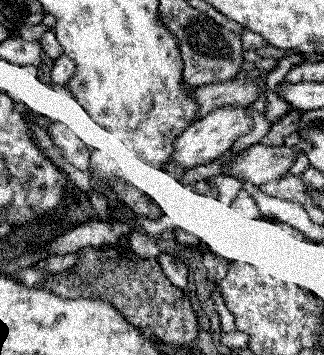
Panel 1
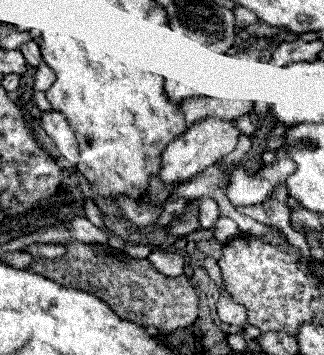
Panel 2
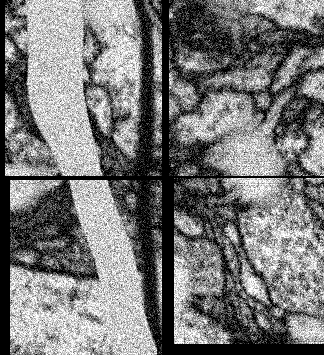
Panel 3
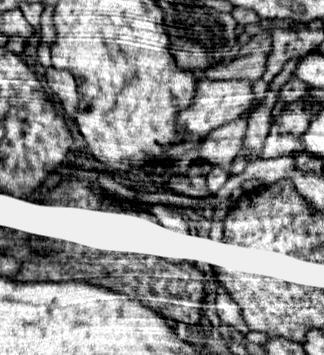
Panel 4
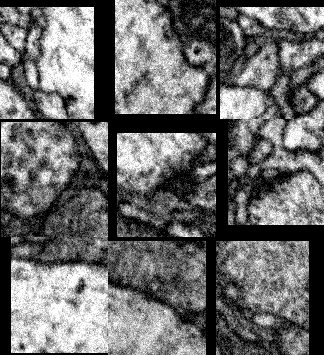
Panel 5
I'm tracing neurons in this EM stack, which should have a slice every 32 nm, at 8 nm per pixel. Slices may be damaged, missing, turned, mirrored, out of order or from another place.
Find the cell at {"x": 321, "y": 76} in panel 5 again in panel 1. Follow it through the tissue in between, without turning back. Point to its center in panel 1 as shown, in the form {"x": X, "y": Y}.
{"x": 303, "y": 96}

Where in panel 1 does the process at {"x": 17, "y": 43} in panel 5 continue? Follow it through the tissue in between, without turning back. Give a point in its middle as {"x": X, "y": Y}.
{"x": 54, "y": 51}

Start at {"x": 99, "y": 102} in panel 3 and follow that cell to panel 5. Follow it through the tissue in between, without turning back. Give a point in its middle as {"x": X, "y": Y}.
{"x": 52, "y": 108}

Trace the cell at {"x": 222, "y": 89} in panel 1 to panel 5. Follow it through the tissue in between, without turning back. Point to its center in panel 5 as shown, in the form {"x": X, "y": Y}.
{"x": 260, "y": 72}

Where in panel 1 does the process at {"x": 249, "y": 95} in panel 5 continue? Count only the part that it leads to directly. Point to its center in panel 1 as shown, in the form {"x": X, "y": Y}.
{"x": 206, "y": 140}

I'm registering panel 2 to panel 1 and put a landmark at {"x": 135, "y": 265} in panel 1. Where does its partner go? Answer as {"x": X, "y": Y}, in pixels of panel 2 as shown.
{"x": 128, "y": 267}

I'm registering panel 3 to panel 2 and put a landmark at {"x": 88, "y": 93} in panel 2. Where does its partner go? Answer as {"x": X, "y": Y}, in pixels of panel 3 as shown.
{"x": 132, "y": 67}

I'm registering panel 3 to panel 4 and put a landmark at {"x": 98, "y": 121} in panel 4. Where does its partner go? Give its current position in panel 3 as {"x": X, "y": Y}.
{"x": 129, "y": 127}

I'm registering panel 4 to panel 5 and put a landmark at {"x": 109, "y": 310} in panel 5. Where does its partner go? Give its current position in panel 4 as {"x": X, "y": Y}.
{"x": 101, "y": 316}

